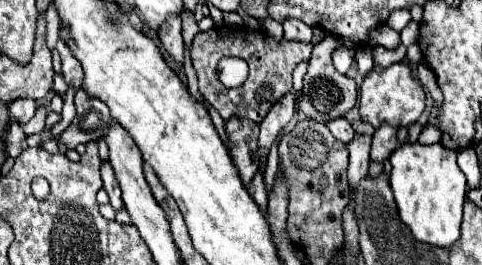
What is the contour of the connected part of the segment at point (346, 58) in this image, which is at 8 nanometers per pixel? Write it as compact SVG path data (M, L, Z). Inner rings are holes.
M334 51L334 55L332 55L332 63L334 63L334 67L340 71L340 73L348 73L348 69L350 69L350 63L352 63L352 57L354 57L354 53L352 51Z

